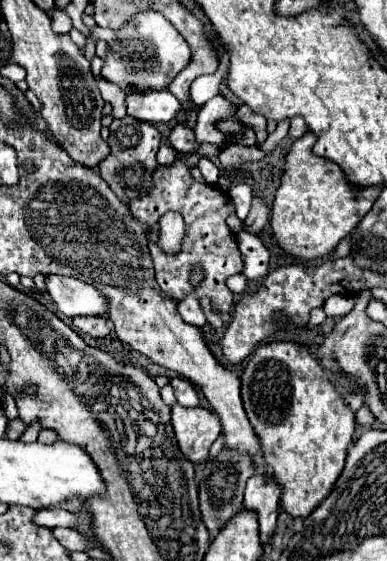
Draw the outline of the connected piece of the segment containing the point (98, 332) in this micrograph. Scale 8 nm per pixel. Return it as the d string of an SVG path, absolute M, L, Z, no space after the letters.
M73 317L73 327L81 333L91 335L93 339L103 339L111 331L103 317Z

